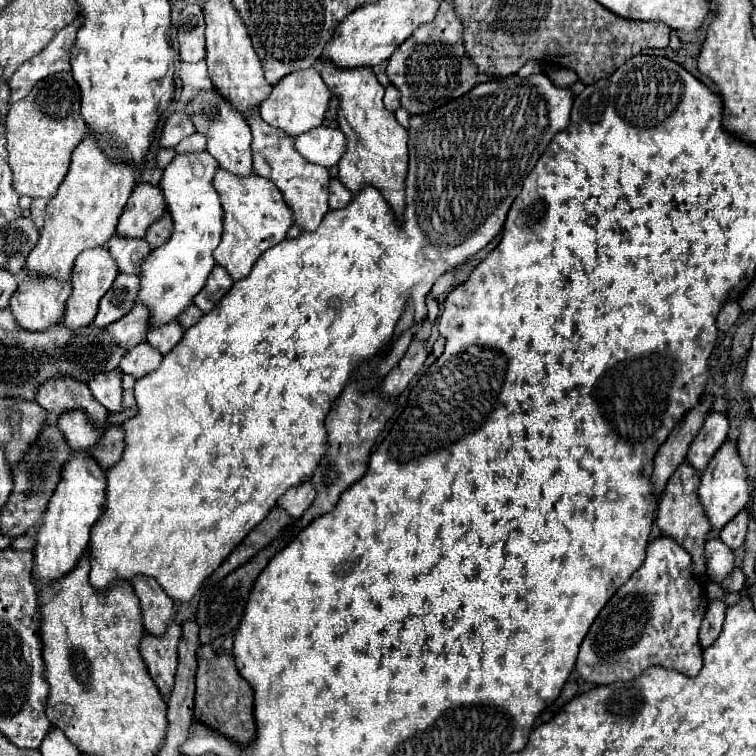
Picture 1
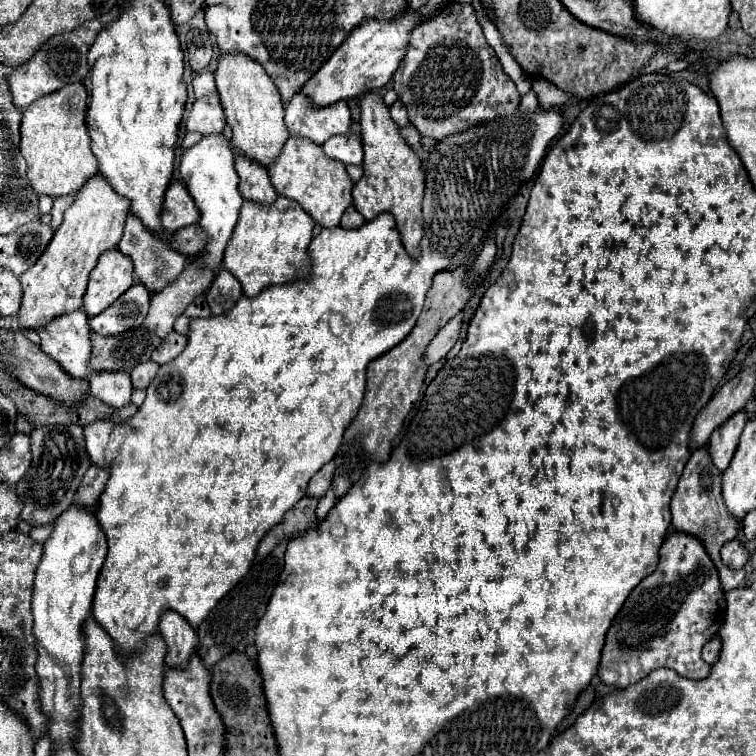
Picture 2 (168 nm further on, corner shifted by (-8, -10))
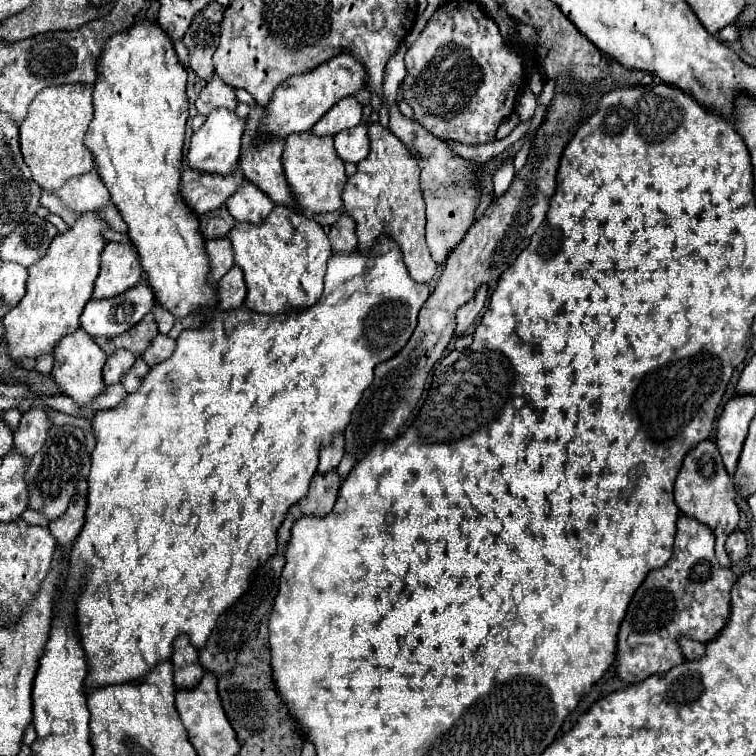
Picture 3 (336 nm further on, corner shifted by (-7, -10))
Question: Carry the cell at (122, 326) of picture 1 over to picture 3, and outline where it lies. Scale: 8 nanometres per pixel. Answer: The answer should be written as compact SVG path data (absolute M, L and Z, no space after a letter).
M227 237L207 241L207 255L211 265L211 283L217 283L233 267L233 245Z

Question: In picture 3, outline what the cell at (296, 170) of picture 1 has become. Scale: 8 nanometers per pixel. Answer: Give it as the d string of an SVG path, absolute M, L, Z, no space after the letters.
M313 131L293 133L285 139L283 169L287 183L295 195L295 201L303 213L329 213L343 211L341 191L347 183L345 163L337 157L331 135L315 135Z

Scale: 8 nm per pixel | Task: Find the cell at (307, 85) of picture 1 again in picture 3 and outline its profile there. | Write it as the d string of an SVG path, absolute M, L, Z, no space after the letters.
M345 97L339 103L335 103L323 119L319 119L313 125L315 135L337 135L343 129L351 129L361 123L363 107L355 97Z

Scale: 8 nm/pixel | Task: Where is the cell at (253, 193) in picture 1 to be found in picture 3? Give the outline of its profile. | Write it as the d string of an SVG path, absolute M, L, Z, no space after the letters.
M277 205L261 225L235 223L229 231L229 239L233 243L235 263L245 275L247 309L263 315L279 315L285 311L309 309L319 301L331 243L315 219Z

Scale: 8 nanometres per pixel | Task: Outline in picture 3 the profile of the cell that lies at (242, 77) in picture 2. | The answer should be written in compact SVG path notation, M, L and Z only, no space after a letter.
M237 89L237 99L243 101L243 103L249 103L253 105L255 109L249 113L247 117L247 129L245 129L245 135L243 135L243 151L241 151L241 169L243 169L243 175L253 183L257 185L265 195L269 195L269 199L275 203L275 205L285 205L285 207L291 207L295 211L297 209L297 203L293 199L293 193L285 181L285 173L283 173L283 165L281 165L281 153L283 153L283 141L281 139L273 139L273 141L261 141L257 145L253 145L253 135L257 133L257 125L261 121L261 115L265 113L261 105L257 105L251 95L243 89Z

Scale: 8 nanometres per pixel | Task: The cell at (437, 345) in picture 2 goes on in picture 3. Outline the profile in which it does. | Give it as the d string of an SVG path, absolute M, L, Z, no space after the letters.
M489 285L479 287L477 293L475 293L475 297L469 299L469 301L461 307L461 311L457 311L457 329L455 329L455 335L457 335L457 337L463 335L463 333L471 327L471 323L477 319L477 315L483 311L485 295L489 295Z

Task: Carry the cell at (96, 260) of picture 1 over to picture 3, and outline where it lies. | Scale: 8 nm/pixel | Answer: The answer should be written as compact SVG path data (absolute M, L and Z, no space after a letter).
M107 243L101 253L101 269L95 279L95 299L107 299L125 293L141 281L139 255L133 243Z

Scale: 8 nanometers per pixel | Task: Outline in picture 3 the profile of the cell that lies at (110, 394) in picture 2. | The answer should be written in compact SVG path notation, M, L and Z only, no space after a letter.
M119 349L115 351L113 355L107 357L107 363L103 367L103 379L105 379L105 385L115 385L115 383L121 383L121 377L125 375L125 371L135 363L135 355L127 349Z

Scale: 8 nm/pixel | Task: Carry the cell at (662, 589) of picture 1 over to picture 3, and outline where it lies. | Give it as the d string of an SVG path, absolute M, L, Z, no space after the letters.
M679 517L677 521L677 535L675 535L675 545L673 545L673 557L669 563L661 569L655 569L647 575L643 585L637 589L627 615L621 623L619 629L619 641L617 641L617 675L625 683L641 683L647 677L655 673L669 671L671 667L679 665L685 661L681 655L677 637L687 635L699 643L709 643L713 641L721 629L727 625L727 619L731 615L731 587L737 581L735 573L731 569L725 569L717 563L715 559L715 535L711 527L705 527L701 521L693 517Z

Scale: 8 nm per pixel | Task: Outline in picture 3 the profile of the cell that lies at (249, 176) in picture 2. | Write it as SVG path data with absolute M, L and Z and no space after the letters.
M245 181L239 187L239 191L227 199L229 213L237 221L245 221L245 223L263 223L273 211L273 207L275 203L269 201L269 197L249 181Z

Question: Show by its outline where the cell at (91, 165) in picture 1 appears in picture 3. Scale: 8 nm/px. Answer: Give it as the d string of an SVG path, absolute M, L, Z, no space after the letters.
M85 213L69 231L59 233L47 255L29 267L25 297L5 313L7 355L17 365L31 365L41 355L53 355L55 343L79 329L79 315L93 295L93 283L99 275L101 251L105 239L101 231L107 223L93 213Z

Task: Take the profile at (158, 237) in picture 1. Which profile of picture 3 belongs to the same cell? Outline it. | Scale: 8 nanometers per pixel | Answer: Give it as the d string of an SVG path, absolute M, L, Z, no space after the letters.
M225 205L201 215L201 233L205 239L227 237L227 233L231 231L233 225L235 225L235 219L229 215Z

